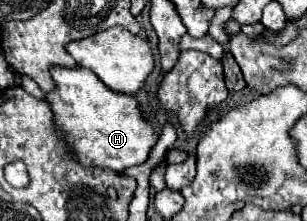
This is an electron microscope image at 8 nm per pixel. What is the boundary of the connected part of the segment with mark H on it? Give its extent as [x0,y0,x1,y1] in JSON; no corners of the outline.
[47,68,159,172]

